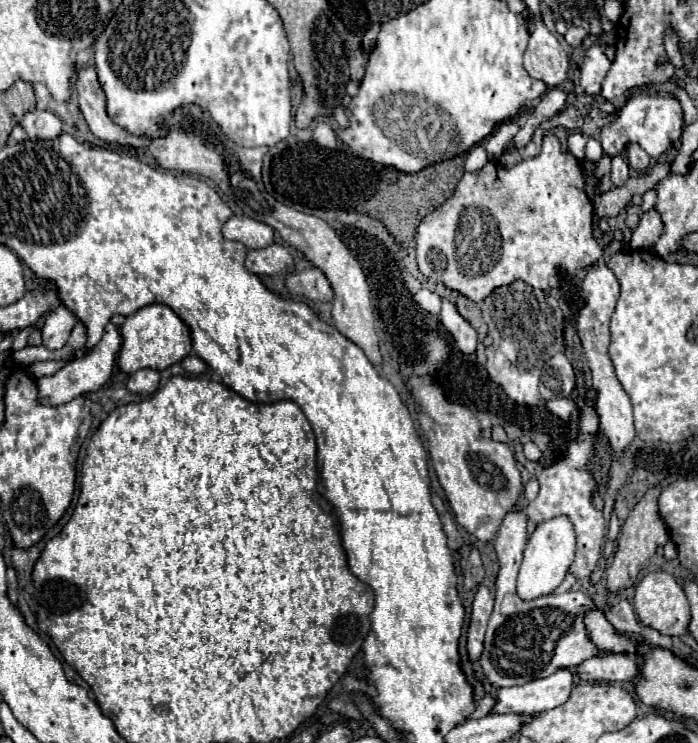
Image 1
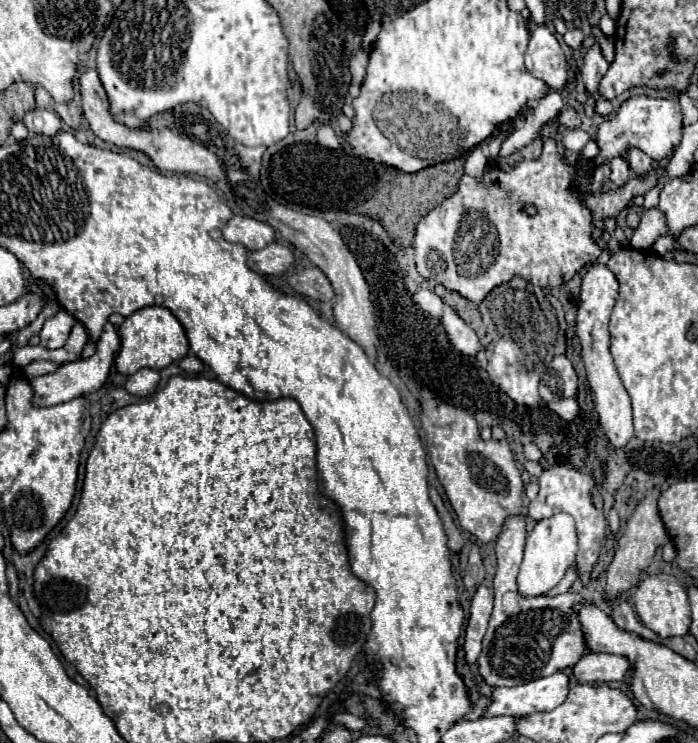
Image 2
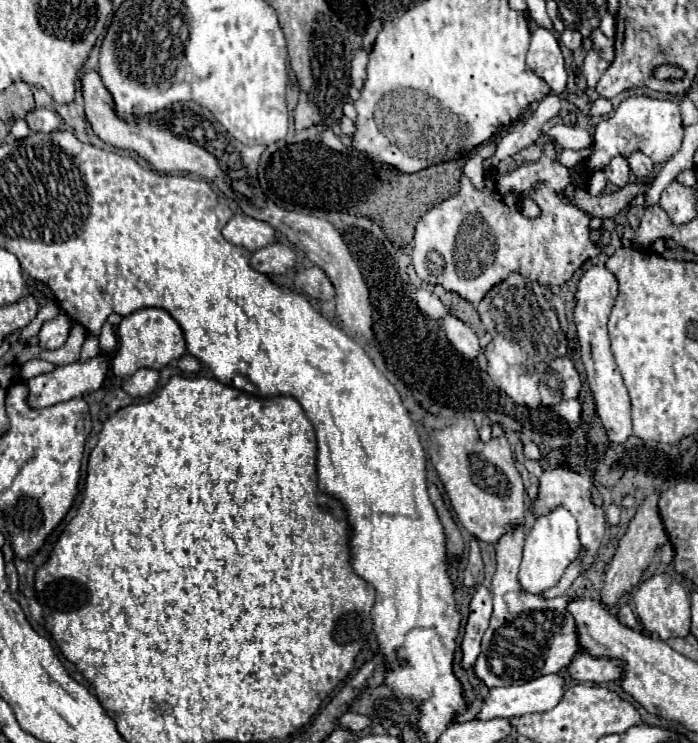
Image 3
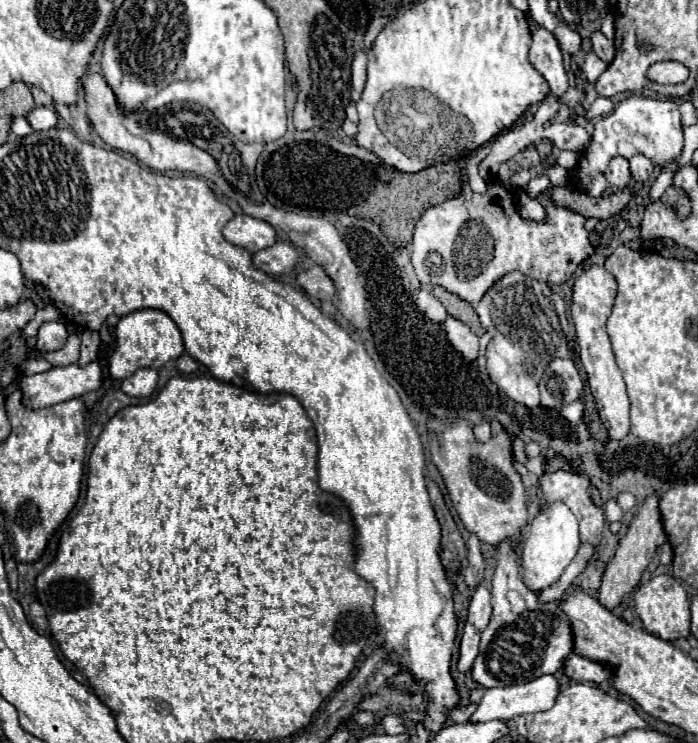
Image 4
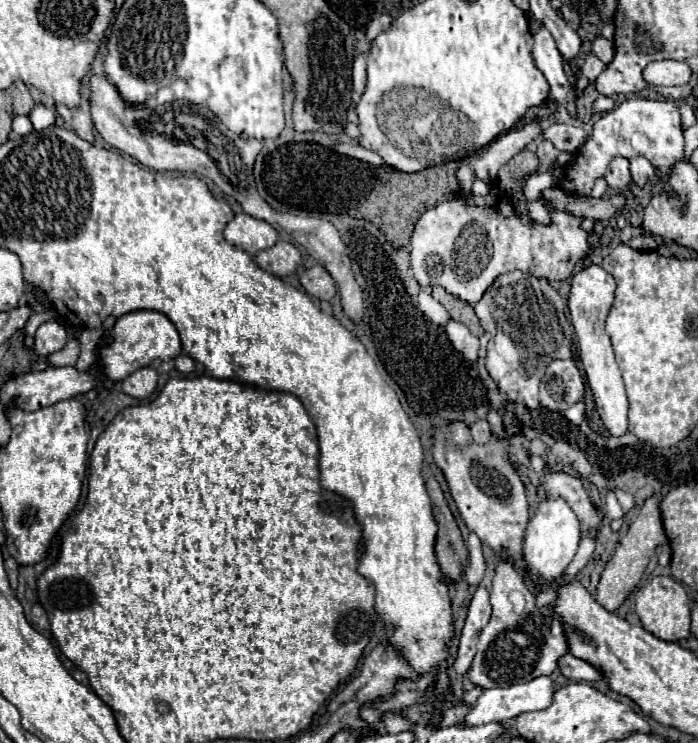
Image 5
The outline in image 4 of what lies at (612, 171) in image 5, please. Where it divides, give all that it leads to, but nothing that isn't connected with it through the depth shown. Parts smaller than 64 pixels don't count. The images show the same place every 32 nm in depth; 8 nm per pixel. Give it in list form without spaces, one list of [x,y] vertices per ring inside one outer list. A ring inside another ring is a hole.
[[[616,156],[610,166],[608,166],[608,174],[606,174],[608,182],[614,184],[616,188],[626,188],[630,184],[630,168],[628,168],[628,160],[622,156]]]

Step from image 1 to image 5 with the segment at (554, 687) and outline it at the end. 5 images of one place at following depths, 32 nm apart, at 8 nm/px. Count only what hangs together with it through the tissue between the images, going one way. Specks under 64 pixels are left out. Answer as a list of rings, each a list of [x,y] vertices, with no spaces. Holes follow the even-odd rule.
[[[540,676],[508,688],[490,688],[482,692],[464,724],[480,726],[488,722],[504,722],[524,712],[544,710],[552,704],[552,696],[554,680],[550,676]]]

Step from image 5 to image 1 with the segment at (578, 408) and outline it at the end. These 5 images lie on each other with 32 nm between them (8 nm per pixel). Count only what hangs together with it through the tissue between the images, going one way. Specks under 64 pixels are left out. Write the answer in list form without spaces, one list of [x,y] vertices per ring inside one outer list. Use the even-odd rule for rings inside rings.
[[[554,398],[554,400],[548,400],[548,402],[544,400],[544,406],[552,414],[556,414],[560,418],[566,418],[566,420],[571,419],[578,410],[576,403],[568,400],[568,398]]]

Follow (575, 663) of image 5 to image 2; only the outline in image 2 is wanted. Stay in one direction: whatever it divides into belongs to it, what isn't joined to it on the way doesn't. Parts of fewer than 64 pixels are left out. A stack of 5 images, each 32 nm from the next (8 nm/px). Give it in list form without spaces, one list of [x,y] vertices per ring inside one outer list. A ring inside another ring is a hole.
[[[588,654],[574,668],[572,674],[580,682],[614,682],[632,676],[632,662],[614,654]]]

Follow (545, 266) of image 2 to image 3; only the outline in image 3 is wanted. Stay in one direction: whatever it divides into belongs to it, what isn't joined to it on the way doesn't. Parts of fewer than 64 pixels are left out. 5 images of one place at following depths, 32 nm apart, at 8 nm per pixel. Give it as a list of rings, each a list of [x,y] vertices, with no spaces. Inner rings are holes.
[[[548,142],[544,146],[540,160],[524,162],[508,174],[494,172],[490,178],[486,178],[484,190],[474,188],[472,180],[468,176],[462,176],[458,194],[428,210],[416,224],[412,254],[416,274],[424,282],[440,284],[446,290],[460,294],[474,306],[480,304],[480,300],[488,294],[490,288],[504,282],[514,272],[544,286],[566,284],[572,278],[572,274],[578,268],[582,268],[584,262],[600,254],[600,248],[590,240],[590,216],[582,208],[578,208],[568,196],[564,196],[568,184],[570,170],[558,162],[554,142]],[[520,198],[532,198],[540,206],[540,216],[526,218],[518,208]]]

